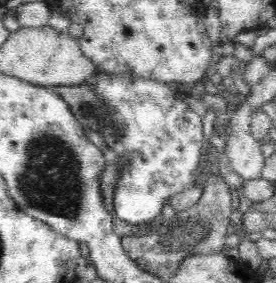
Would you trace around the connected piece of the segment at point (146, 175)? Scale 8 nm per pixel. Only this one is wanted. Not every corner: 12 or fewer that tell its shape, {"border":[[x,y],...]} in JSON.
{"border":[[86,81],[121,178],[114,216],[161,217],[206,165],[209,119],[170,84]]}

